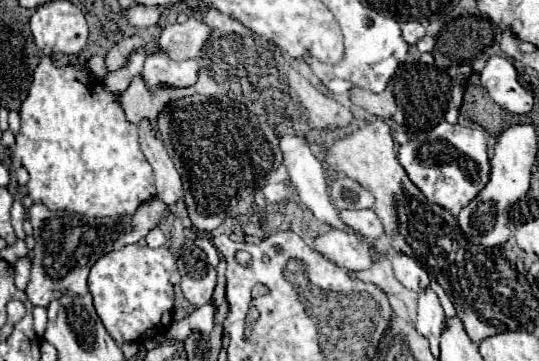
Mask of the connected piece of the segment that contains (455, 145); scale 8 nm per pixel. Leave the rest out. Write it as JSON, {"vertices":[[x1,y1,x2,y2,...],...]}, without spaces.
{"vertices":[[441,121,425,143,409,141,399,147,399,163,407,171,409,179,421,189,429,203,441,205,455,217,459,211,485,187,489,179,489,157,487,157,487,139,485,131,475,127,449,125]]}

